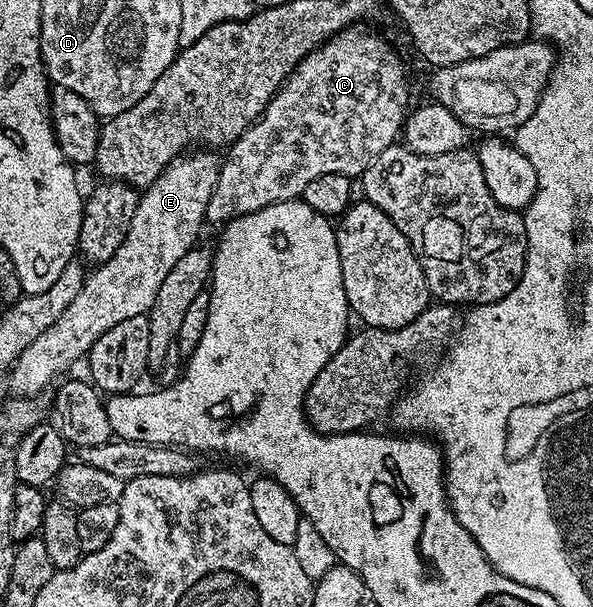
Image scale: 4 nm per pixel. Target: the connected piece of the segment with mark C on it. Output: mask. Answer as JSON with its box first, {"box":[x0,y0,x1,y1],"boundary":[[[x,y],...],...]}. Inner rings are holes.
{"box":[206,23,410,223],"boundary":[[[361,23],[348,25],[343,31],[335,34],[330,41],[325,41],[317,49],[312,49],[297,64],[297,70],[285,80],[285,84],[271,99],[271,103],[267,103],[267,107],[257,118],[256,123],[240,139],[228,146],[226,153],[229,154],[224,154],[221,170],[219,171],[219,183],[215,183],[215,191],[211,195],[211,203],[207,203],[206,222],[218,221],[218,223],[224,223],[232,221],[235,217],[241,217],[244,213],[259,211],[271,203],[298,200],[304,194],[307,183],[312,183],[314,179],[319,179],[319,175],[335,175],[338,173],[354,179],[360,178],[361,172],[375,159],[379,159],[379,155],[383,155],[383,151],[387,151],[387,147],[391,147],[402,136],[407,110],[410,108],[409,81],[405,78],[405,65],[401,62],[400,55],[379,34],[368,33],[364,29],[365,27]]]}

